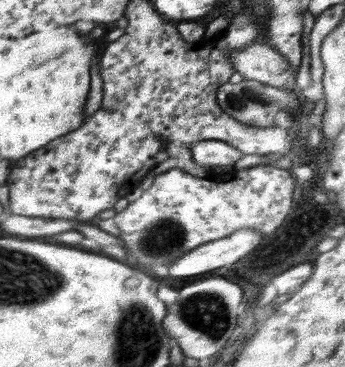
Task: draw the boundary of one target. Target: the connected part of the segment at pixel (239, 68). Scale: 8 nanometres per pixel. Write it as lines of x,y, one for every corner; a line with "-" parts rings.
260,43
252,44
252,46
244,48
244,50
233,53
230,56
230,61
232,61
234,72
240,72
244,79
257,80
264,84
270,84
270,86
274,86
274,88
280,88
280,90
293,86
291,79
295,74
292,65
290,65
290,61
278,50
271,48
270,45

